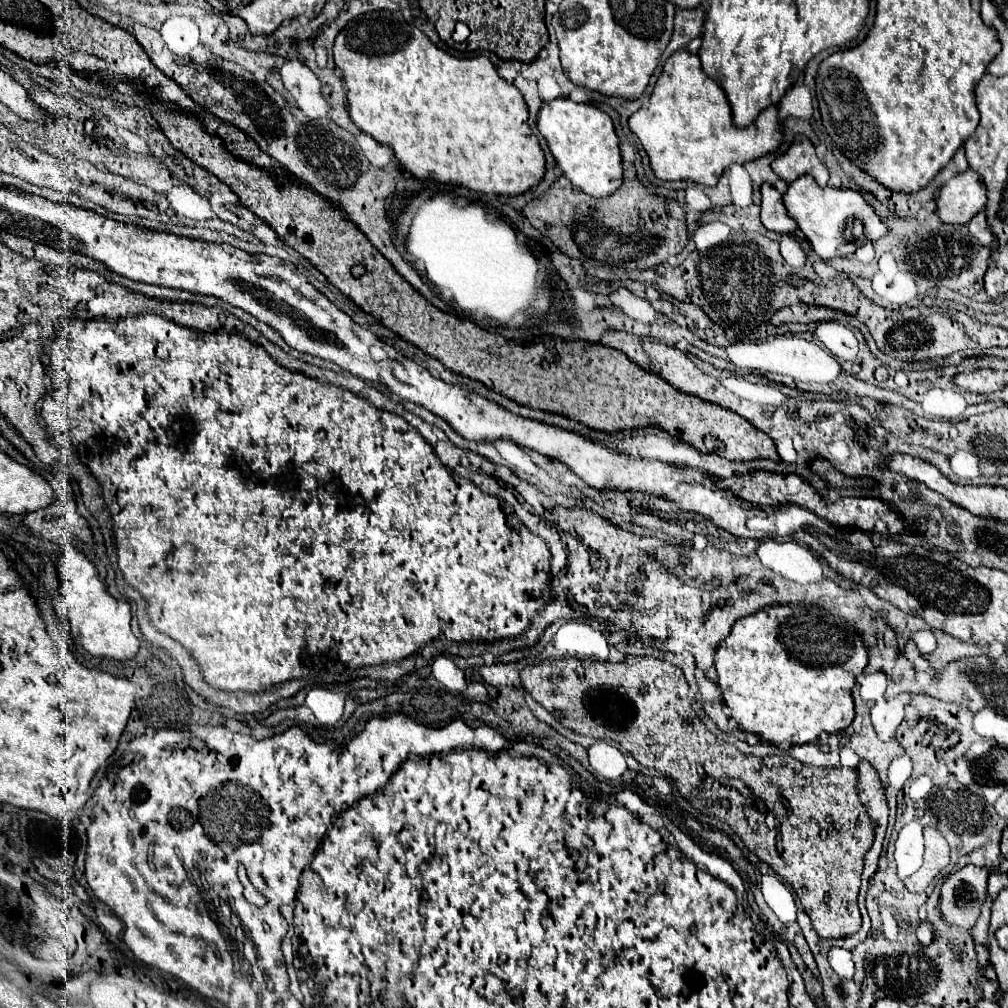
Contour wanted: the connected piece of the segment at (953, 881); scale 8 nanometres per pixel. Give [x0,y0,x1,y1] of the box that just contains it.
[938,864,988,932]

